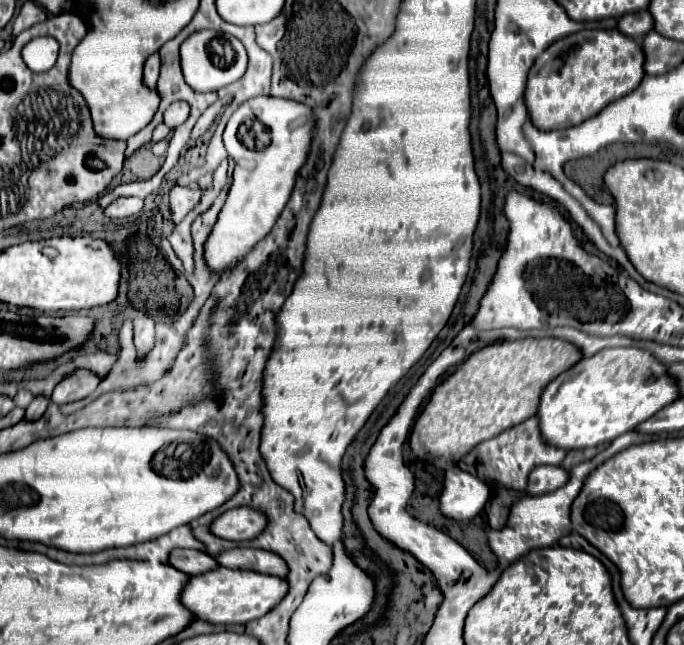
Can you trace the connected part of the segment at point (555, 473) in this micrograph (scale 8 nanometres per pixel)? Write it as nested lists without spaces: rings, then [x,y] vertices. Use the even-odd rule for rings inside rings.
[[[538,466],[528,476],[526,494],[536,496],[536,494],[552,492],[552,490],[564,486],[566,480],[568,480],[568,472],[562,470],[560,466]]]

